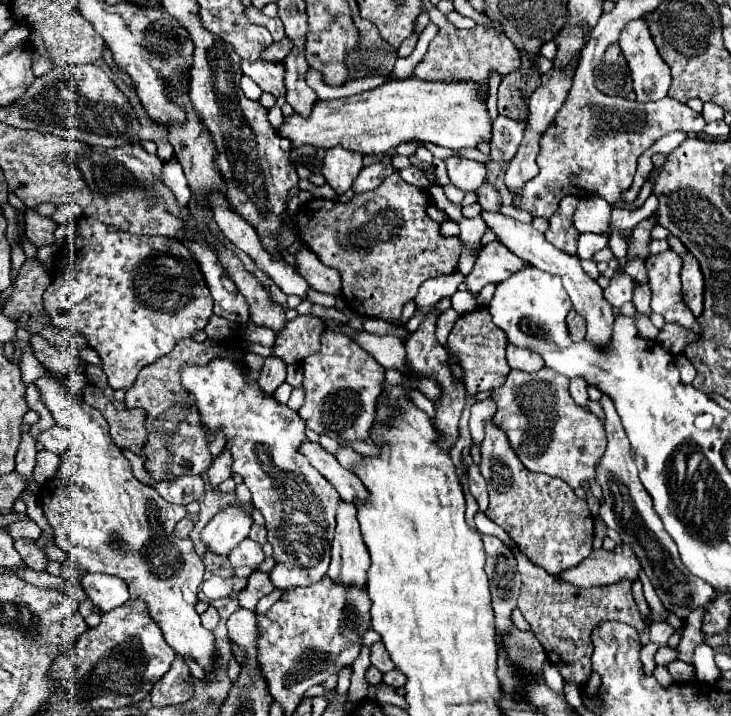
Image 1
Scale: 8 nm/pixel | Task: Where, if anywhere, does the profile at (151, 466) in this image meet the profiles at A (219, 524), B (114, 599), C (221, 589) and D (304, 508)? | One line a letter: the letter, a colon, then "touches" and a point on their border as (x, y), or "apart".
A: apart
B: apart
C: apart
D: touches (193, 392)

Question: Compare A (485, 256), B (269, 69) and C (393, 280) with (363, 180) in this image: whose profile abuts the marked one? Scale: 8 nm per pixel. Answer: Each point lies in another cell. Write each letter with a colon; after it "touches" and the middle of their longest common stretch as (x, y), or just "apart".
A: apart
B: apart
C: touches (377, 186)

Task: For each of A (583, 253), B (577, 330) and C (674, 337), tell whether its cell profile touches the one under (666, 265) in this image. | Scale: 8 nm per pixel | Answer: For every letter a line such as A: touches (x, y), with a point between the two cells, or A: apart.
A: apart
B: apart
C: touches (683, 328)

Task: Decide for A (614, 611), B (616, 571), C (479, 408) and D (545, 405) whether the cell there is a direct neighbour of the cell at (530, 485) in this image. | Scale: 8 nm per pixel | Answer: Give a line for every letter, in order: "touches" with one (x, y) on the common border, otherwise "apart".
A: touches (534, 563)
B: touches (576, 565)
C: touches (484, 429)
D: touches (523, 463)

